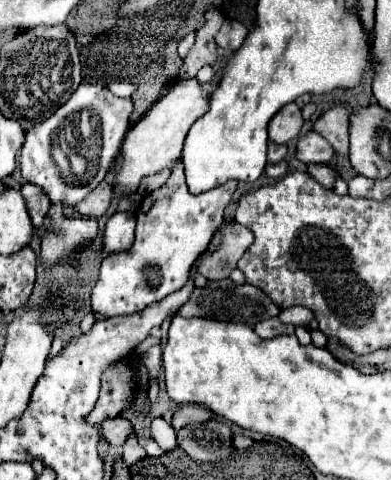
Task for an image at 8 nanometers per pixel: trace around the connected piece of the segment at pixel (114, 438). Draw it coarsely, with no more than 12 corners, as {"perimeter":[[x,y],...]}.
{"perimeter":[[123,417],[103,421],[103,437],[121,447],[133,431]]}

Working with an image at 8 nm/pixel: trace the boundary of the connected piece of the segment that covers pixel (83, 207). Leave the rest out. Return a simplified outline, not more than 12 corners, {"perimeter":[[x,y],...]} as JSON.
{"perimeter":[[99,183],[75,211],[97,219],[111,205],[113,189]]}

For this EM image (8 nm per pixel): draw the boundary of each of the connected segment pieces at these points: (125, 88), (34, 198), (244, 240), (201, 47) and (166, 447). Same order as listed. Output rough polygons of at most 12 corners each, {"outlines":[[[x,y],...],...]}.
{"outlines":[[[124,81],[108,85],[117,97],[131,97],[137,87]],[[27,183],[21,195],[35,227],[41,227],[51,207],[43,189]],[[237,221],[221,225],[221,243],[197,259],[207,279],[227,279],[253,243]],[[209,9],[177,79],[195,77],[217,61],[215,35],[223,15]],[[154,418],[150,432],[166,452],[177,446],[176,432],[163,418]]]}

